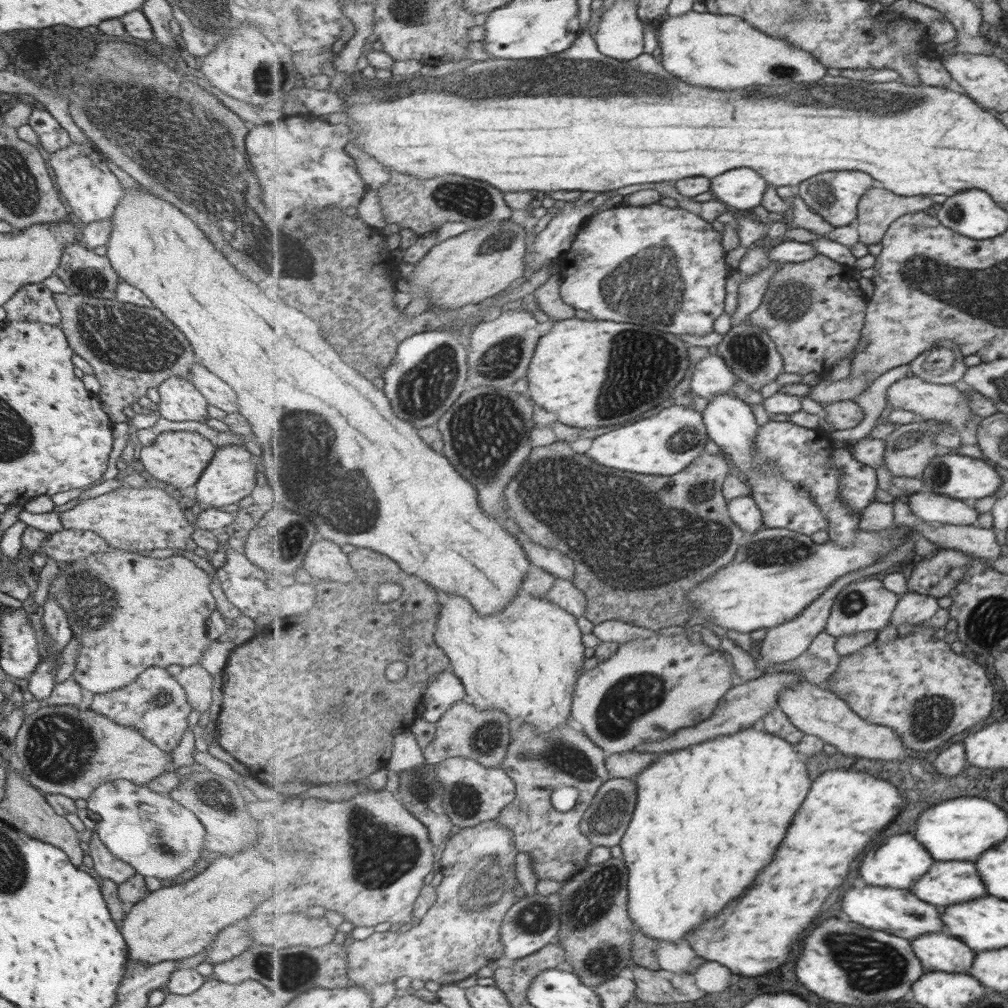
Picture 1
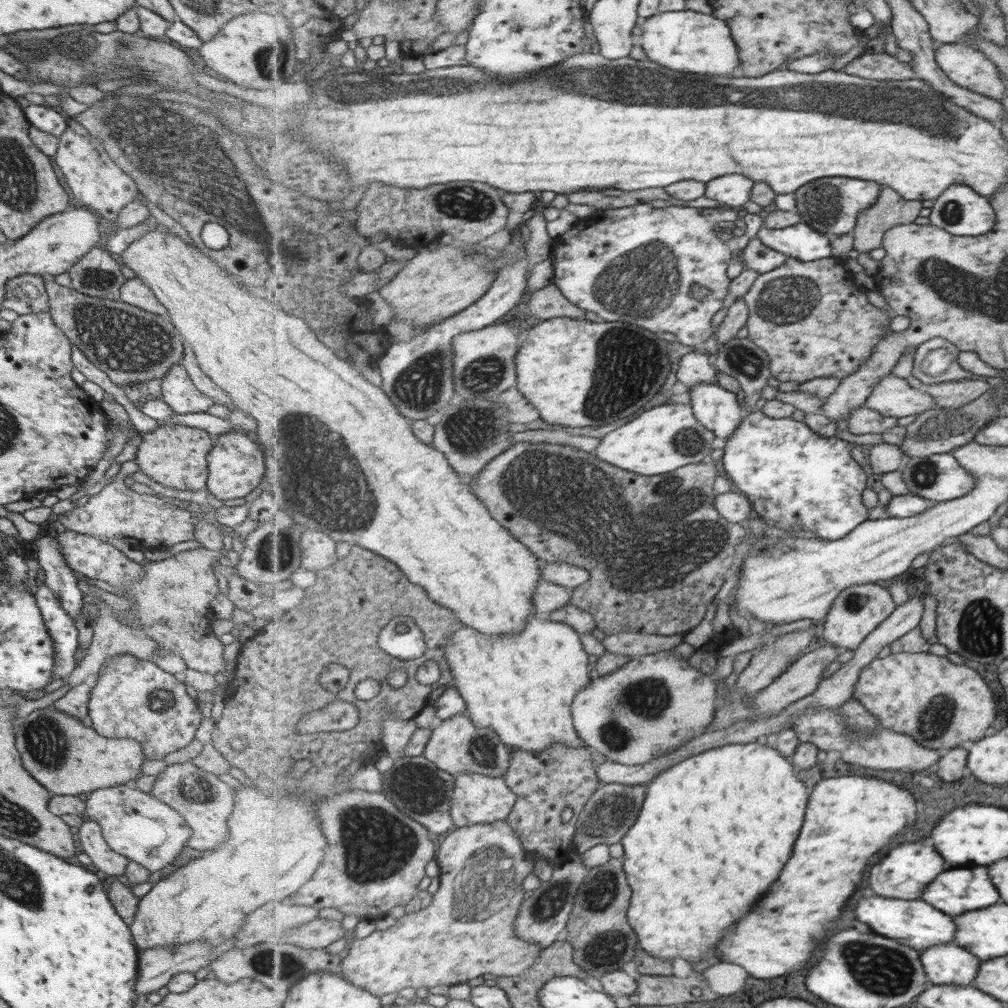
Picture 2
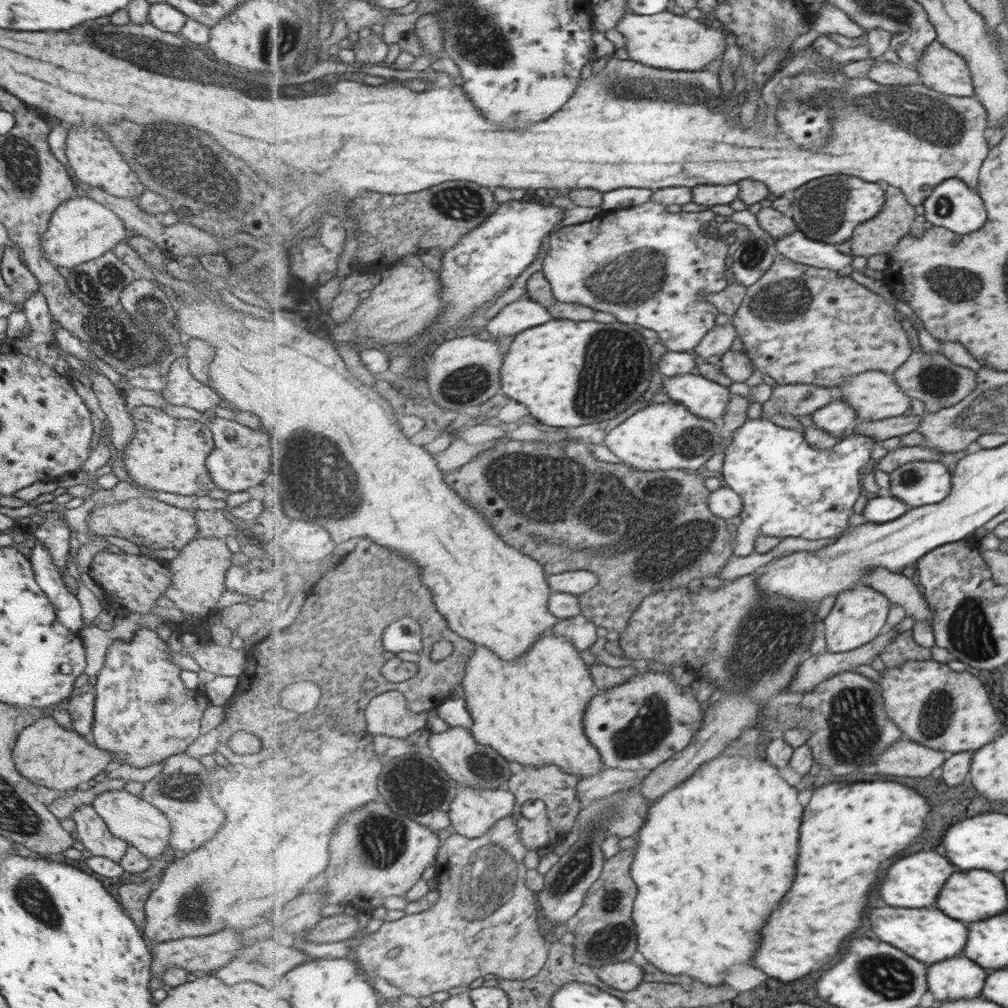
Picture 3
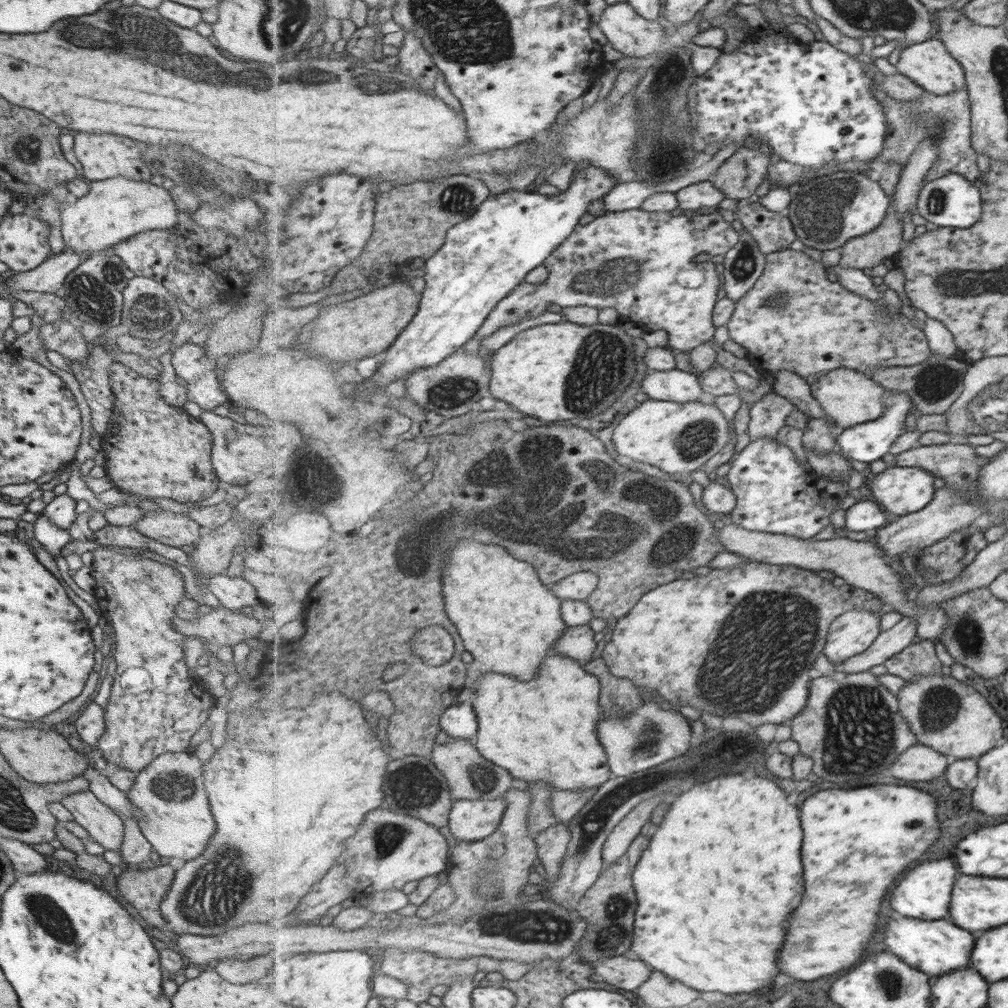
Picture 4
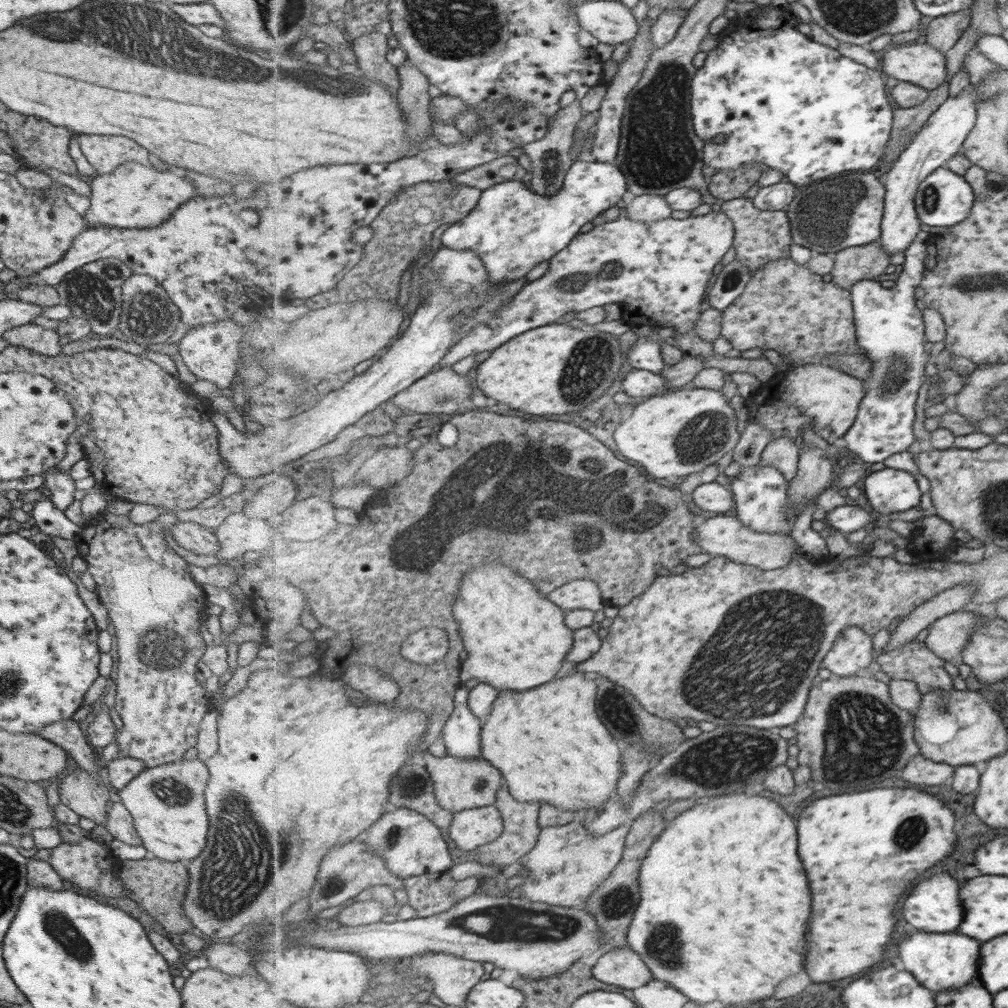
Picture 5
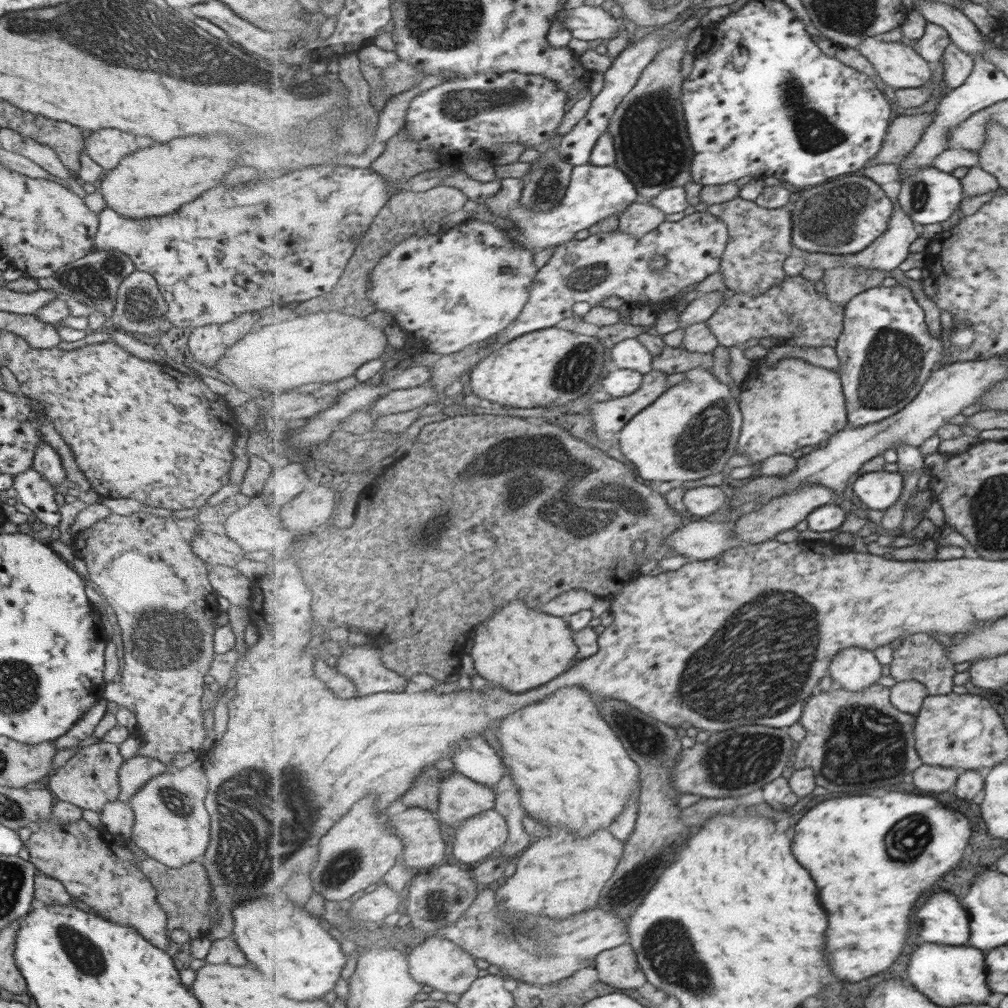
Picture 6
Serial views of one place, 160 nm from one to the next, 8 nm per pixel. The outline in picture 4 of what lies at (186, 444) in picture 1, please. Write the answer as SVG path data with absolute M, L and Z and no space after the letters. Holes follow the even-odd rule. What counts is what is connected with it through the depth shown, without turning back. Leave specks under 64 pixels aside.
M110 386L121 415L117 432L100 442L106 478L119 488L146 498L198 502L210 497L219 479L210 463L212 436L199 419L172 406L157 393L158 386Z

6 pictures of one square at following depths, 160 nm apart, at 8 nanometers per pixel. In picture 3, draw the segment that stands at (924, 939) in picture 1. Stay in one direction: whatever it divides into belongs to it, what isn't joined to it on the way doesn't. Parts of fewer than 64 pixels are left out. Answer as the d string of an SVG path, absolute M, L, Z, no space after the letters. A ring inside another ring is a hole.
M960 953L928 965L929 994L937 1000L969 1000L980 996L987 971Z

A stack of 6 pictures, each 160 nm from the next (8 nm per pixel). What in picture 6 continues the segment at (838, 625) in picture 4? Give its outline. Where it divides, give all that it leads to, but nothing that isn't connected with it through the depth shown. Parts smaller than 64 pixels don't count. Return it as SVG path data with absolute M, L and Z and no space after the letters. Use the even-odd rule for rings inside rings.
M844 648L834 658L829 675L836 686L852 692L866 691L881 678L883 665L874 651L867 648Z

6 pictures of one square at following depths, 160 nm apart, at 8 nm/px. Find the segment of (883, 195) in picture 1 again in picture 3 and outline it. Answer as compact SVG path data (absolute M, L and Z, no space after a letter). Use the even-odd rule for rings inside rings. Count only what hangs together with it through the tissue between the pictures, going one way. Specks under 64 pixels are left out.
M885 185L886 189L886 207L883 211L867 223L859 225L855 228L854 236L849 241L853 247L852 254L855 256L863 256L865 259L875 256L875 254L889 254L893 251L903 237L909 235L909 231L921 221L915 212L915 206L907 201L906 193L902 188L893 185Z

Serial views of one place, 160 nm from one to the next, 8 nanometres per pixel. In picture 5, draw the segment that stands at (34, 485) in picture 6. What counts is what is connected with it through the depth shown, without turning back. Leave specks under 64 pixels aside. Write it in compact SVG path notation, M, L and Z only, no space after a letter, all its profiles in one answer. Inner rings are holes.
M49 498L35 500L29 514L38 530L47 535L73 539L83 531L81 525L69 521Z

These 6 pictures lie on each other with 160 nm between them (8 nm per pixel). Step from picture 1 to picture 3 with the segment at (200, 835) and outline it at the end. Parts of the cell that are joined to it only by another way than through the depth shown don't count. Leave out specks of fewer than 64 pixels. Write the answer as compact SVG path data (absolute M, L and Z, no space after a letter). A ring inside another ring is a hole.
M125 789L108 790L97 794L91 806L95 814L103 819L112 835L138 848L149 860L165 850L170 835L170 822L158 808L143 800L141 796L131 794Z

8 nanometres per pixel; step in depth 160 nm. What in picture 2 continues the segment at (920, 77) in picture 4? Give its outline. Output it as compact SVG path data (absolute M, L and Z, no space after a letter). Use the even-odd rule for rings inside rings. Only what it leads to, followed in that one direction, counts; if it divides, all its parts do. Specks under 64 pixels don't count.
M941 43L935 50L938 67L951 81L975 94L997 99L1004 96L996 65L982 52L963 43Z

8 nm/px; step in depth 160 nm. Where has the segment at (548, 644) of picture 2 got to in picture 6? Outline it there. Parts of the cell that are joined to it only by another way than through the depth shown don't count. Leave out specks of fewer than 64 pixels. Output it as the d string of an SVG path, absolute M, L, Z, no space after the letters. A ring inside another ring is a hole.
M572 685L571 687L559 689L558 692L547 697L547 699L533 705L527 705L527 707L503 720L497 729L497 743L500 746L500 751L503 753L504 763L509 768L509 774L514 778L514 783L522 794L522 805L533 818L543 821L549 827L557 828L557 831L563 829L568 830L575 836L591 836L598 830L608 829L616 819L619 819L619 816L626 810L628 804L636 796L639 797L641 793L642 779L640 766L630 757L627 745L623 745L623 739L611 728L611 724L603 719L602 713L599 712L597 700L594 699L593 695L587 693L587 690L583 689L582 686Z

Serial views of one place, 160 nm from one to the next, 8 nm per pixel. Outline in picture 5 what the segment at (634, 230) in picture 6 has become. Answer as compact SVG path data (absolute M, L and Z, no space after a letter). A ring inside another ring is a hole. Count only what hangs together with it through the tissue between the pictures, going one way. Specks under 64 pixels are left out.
M655 194L636 196L624 210L625 216L643 223L655 223L670 218L671 214L673 214L673 209L667 203L667 198Z

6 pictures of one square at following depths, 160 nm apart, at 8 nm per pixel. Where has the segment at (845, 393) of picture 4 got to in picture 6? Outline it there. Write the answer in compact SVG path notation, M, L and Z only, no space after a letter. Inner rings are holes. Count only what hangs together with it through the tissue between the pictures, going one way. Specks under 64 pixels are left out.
M786 358L775 366L755 363L750 378L741 386L740 408L744 416L738 452L748 454L755 468L776 454L791 454L814 449L820 442L829 441L839 431L849 428L849 416L842 377L838 371L817 366L802 358Z

